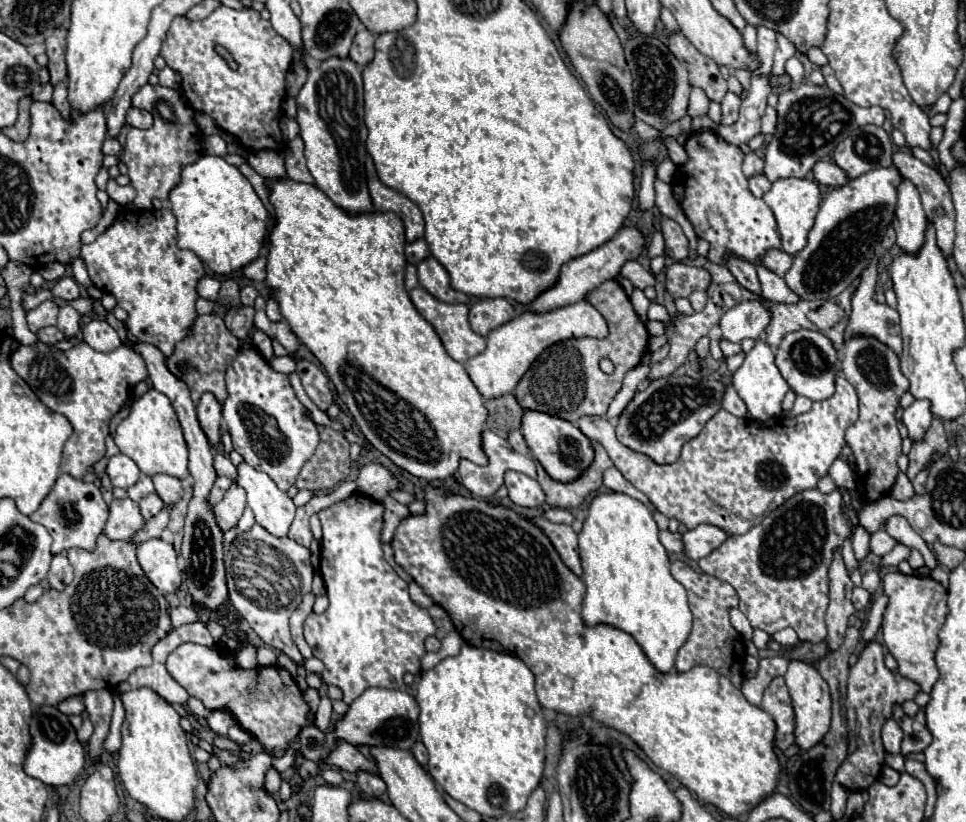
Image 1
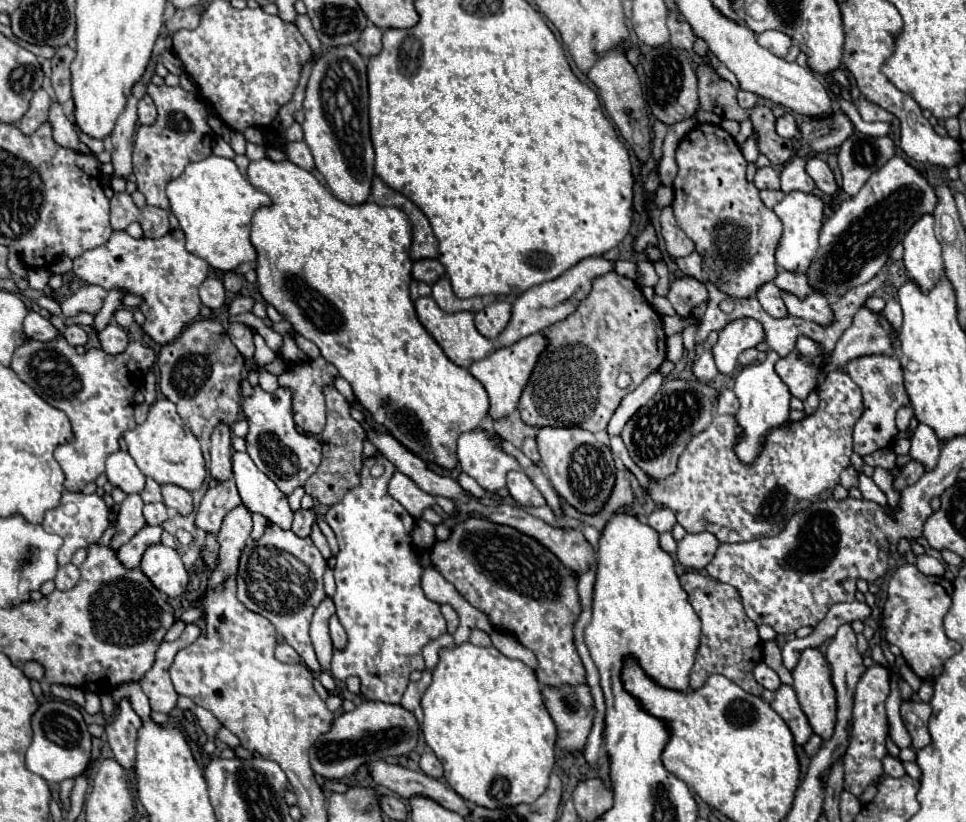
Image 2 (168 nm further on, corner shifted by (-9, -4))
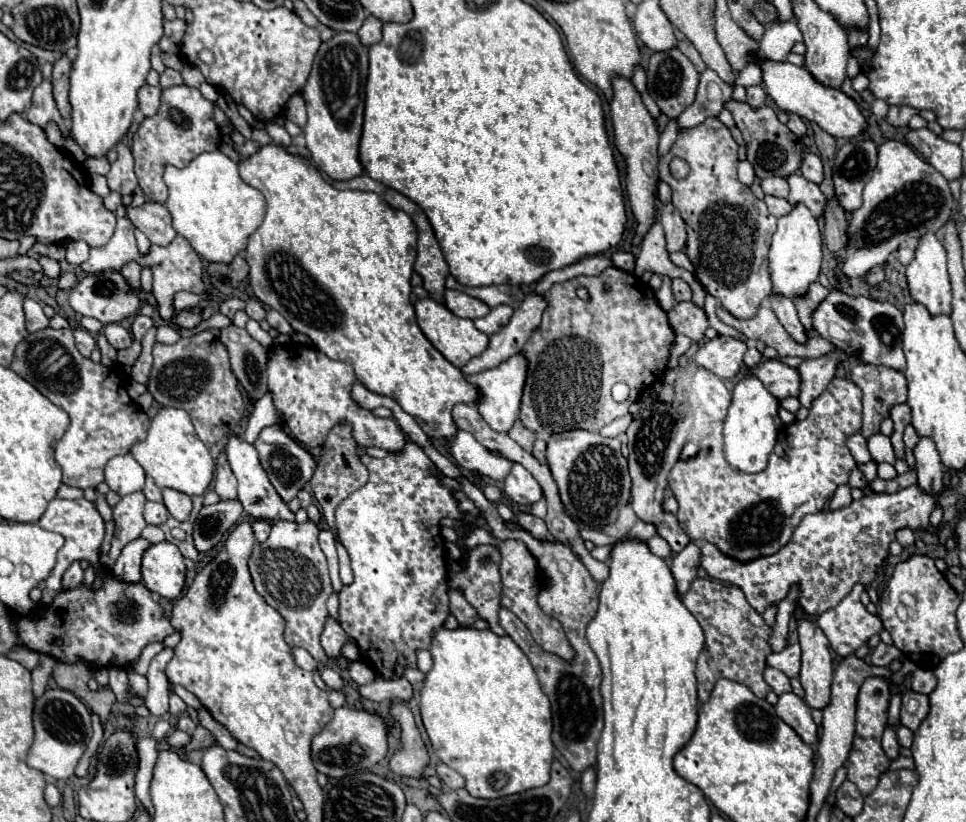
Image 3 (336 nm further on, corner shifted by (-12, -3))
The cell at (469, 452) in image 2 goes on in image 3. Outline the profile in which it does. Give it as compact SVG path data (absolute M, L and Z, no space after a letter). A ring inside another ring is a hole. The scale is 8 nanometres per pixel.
M458 431L458 435L448 445L448 451L462 471L480 471L480 475L494 481L504 481L512 467L508 459L492 455L466 431Z

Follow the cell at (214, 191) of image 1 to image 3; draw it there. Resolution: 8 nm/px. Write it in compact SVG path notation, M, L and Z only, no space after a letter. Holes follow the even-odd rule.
M220 151L202 153L196 159L192 159L186 167L180 167L180 169L174 167L174 165L166 165L164 183L168 187L166 209L172 215L174 229L182 237L186 237L188 243L192 245L192 249L200 257L204 257L206 261L230 263L234 259L234 255L238 255L240 251L246 249L248 237L258 229L258 225L260 225L260 221L264 219L264 213L266 213L264 195L258 189L254 189L252 185L244 183L238 175L238 165Z

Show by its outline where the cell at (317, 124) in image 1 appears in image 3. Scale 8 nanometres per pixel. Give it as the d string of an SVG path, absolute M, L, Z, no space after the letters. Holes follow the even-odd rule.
M336 33L330 41L324 41L314 57L314 65L302 97L308 109L308 123L304 127L306 149L314 163L332 179L348 181L352 177L362 175L362 165L358 159L358 143L362 135L362 119L364 119L364 85L366 85L366 69L368 69L368 49L360 43L356 33Z

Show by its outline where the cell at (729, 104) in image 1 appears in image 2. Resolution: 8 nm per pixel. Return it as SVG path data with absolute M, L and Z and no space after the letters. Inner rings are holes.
M739 90L737 92L737 102L741 108L753 108L757 102L759 102L759 96L753 94L753 92L745 92L745 90Z

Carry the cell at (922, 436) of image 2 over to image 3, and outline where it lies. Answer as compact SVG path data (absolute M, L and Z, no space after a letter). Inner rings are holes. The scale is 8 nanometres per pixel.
M922 437L914 449L916 455L916 473L918 473L918 487L934 497L940 497L944 493L944 467L940 461L940 455L934 447L934 441L928 437Z

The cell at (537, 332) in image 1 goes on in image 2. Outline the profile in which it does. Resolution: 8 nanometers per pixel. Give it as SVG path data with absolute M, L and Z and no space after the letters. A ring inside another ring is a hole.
M537 332L537 334L531 334L531 336L517 340L511 346L501 346L491 356L471 364L471 368L469 368L471 374L485 386L485 390L489 394L489 400L491 400L489 416L493 420L503 418L517 408L519 396L525 388L525 382L529 380L529 374L533 372L533 366L537 364L537 358L541 356L541 350L545 350L545 346L547 346L547 338L541 332Z

